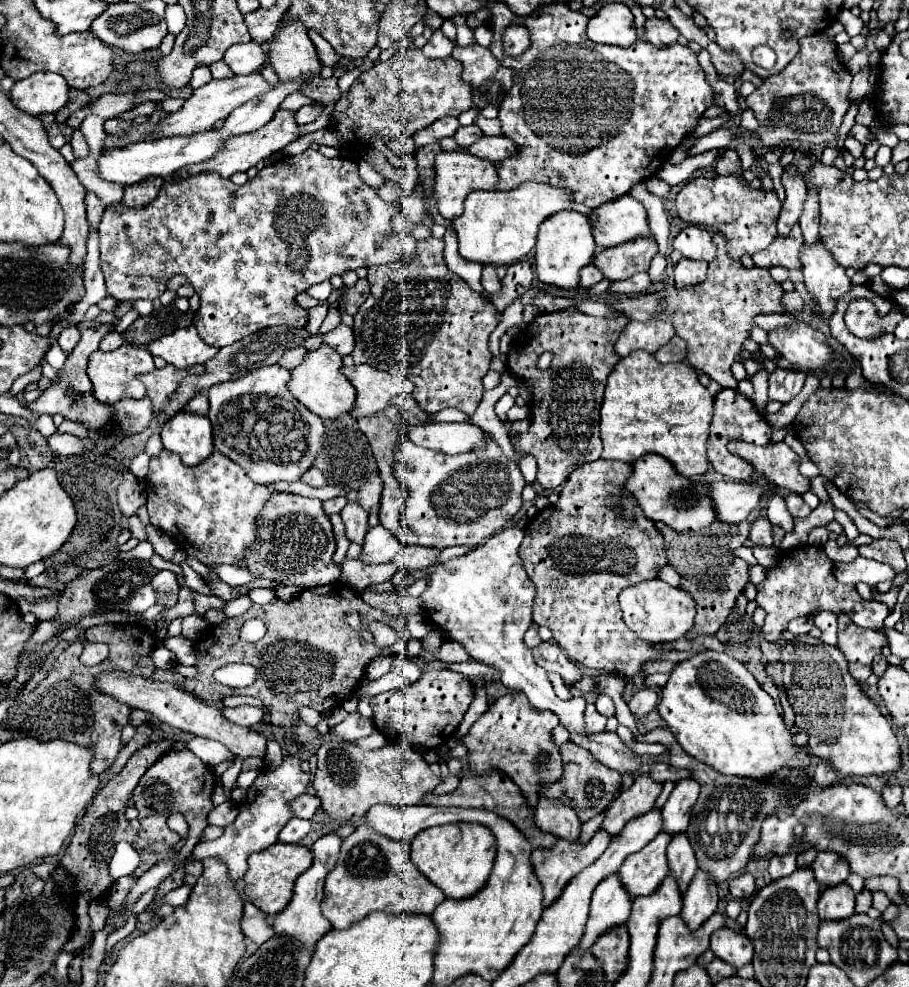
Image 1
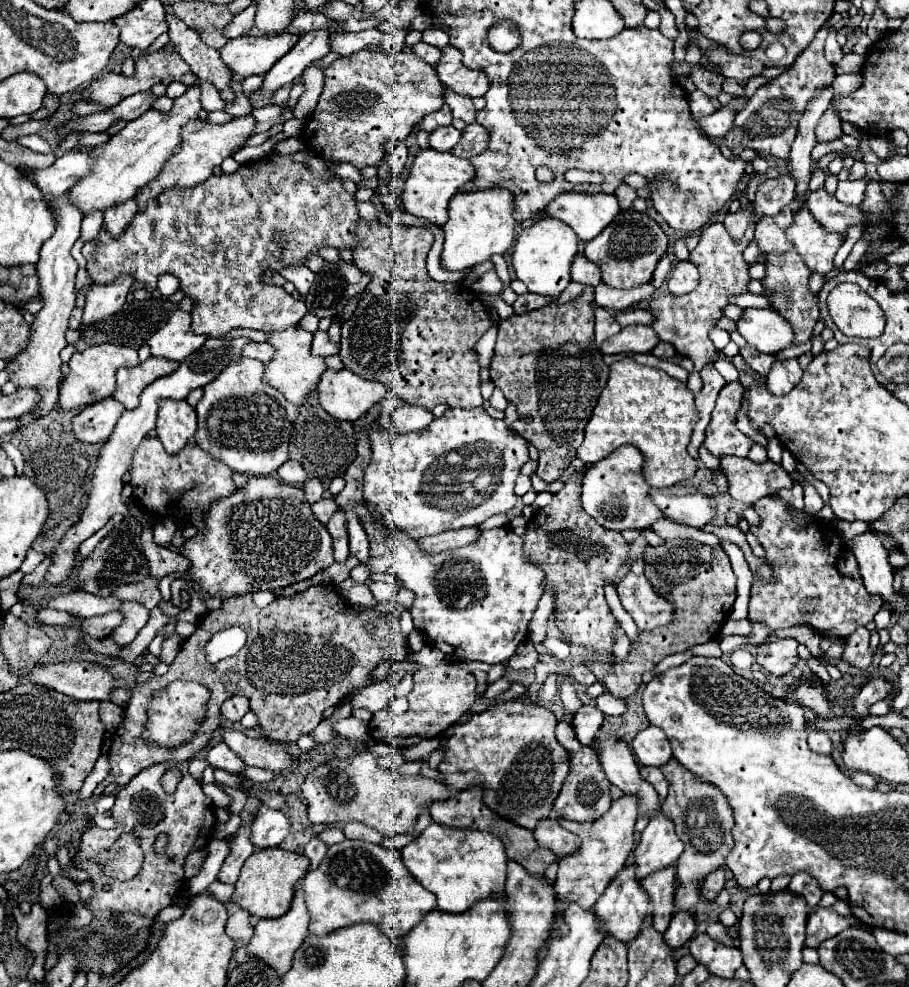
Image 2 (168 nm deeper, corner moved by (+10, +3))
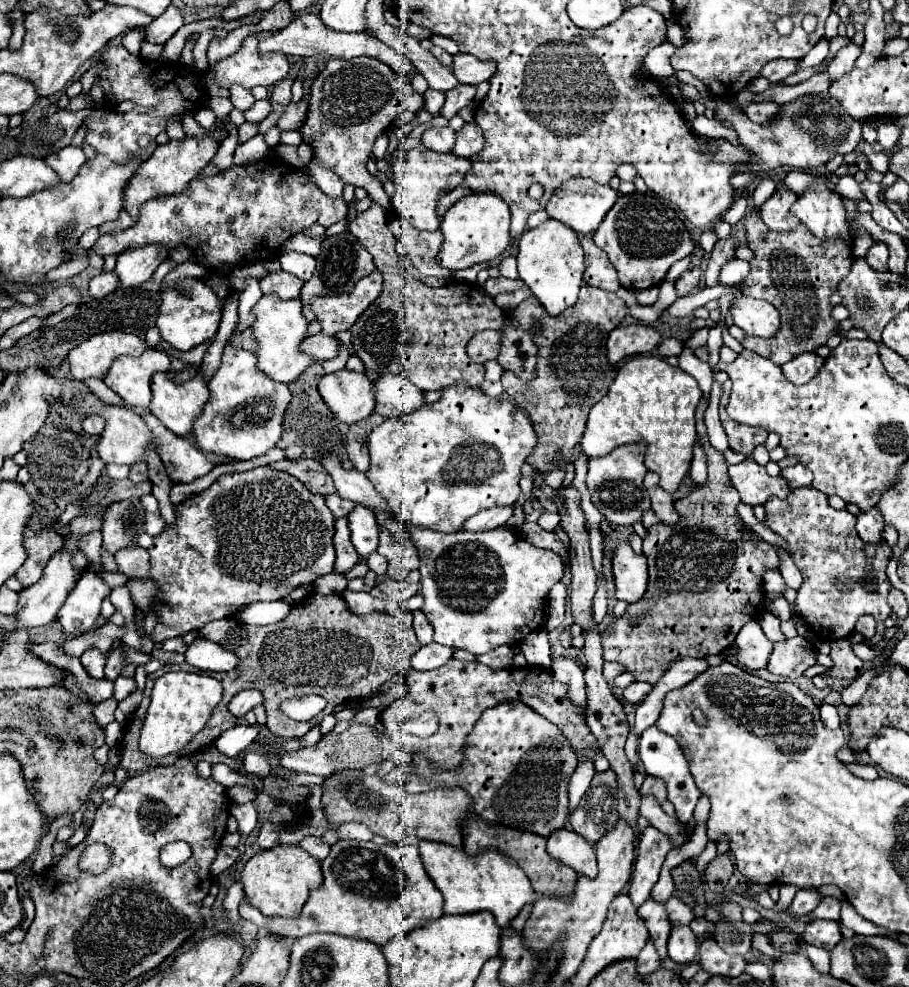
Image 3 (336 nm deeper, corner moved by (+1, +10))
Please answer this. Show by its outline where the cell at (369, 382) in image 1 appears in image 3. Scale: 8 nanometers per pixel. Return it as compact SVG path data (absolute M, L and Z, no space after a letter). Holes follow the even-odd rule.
M339 370L319 380L319 394L339 422L353 424L375 410L371 380L367 374Z

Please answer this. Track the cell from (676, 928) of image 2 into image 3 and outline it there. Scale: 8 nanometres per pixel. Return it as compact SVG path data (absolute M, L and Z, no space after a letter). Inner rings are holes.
M673 926L669 936L669 958L677 964L691 964L697 956L697 938L689 926Z

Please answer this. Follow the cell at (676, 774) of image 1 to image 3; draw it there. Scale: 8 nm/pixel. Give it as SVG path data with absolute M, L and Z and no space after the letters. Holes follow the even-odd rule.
M645 776L645 782L643 782L643 786L639 788L639 792L657 798L657 802L665 802L665 800L667 800L667 790L665 790L663 782L659 782L659 778Z

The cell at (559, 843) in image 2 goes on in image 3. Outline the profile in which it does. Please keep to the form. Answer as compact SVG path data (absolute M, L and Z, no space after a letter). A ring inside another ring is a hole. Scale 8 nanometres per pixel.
M567 828L555 830L555 834L551 834L551 838L547 840L547 852L551 858L573 868L579 876L587 876L587 878L597 876L595 848L587 846L587 842L579 838L579 834Z

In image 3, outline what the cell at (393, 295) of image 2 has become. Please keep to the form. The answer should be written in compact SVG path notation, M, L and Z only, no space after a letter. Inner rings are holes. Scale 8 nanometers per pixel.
M371 204L369 210L361 212L349 224L349 230L371 252L375 266L385 278L385 288L379 298L367 306L351 328L355 352L363 360L367 372L399 374L423 392L441 390L443 386L461 380L479 386L485 380L485 368L467 356L465 346L475 332L499 328L503 324L503 312L495 306L493 298L475 284L453 282L441 288L429 288L407 274L395 252L395 236L387 228L385 210L379 204ZM367 332L389 334L385 340L375 340L377 344L371 346L371 362L367 362Z

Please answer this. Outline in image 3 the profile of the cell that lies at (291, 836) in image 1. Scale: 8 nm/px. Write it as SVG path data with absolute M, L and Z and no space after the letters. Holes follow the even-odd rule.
M263 824L261 832L259 832L259 838L257 838L257 844L263 848L263 850L269 850L273 848L277 842L277 832L271 828L271 824Z

